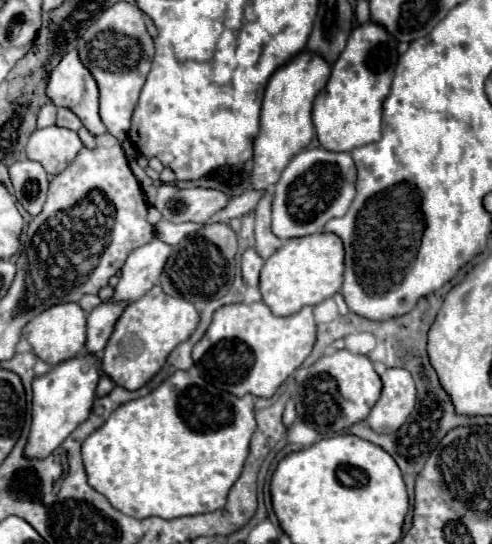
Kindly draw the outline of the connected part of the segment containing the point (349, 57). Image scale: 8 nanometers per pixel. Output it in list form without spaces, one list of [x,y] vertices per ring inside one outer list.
[[[377,22],[359,24],[349,36],[345,52],[337,64],[333,64],[329,82],[313,106],[313,124],[325,150],[351,152],[357,146],[381,140],[381,108],[399,58],[397,46],[389,36],[391,34]]]

